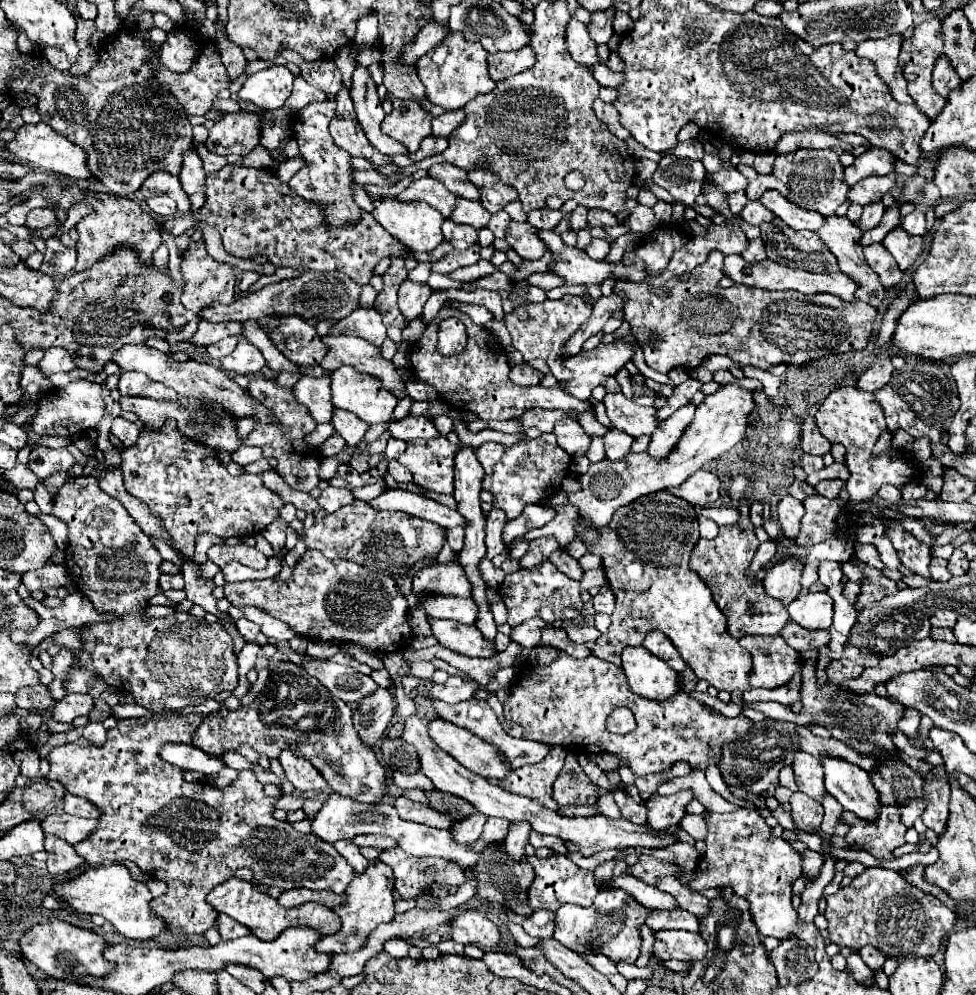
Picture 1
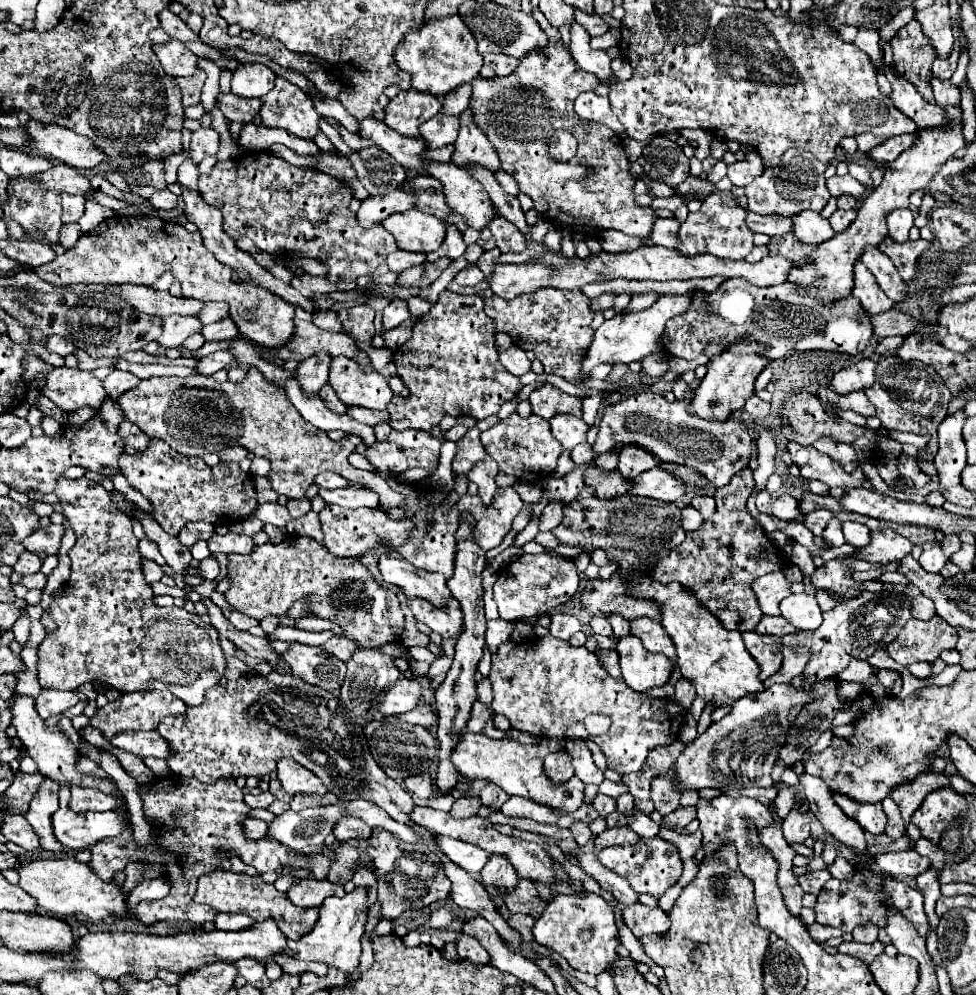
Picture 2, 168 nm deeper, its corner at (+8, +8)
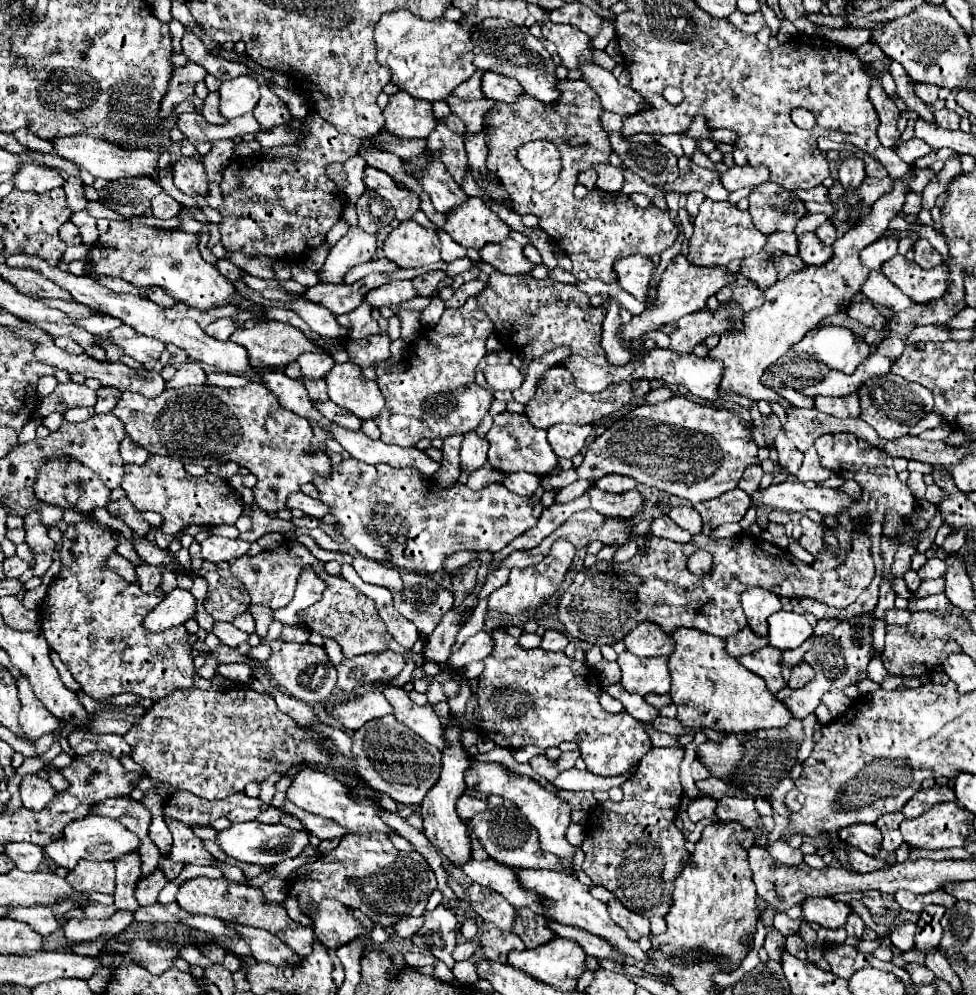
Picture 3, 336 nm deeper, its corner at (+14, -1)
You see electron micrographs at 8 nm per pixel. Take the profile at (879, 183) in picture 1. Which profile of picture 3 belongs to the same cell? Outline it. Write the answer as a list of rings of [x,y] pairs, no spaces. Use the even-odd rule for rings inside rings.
[[[816,186],[812,190],[798,190],[796,192],[800,200],[814,200],[814,202],[828,202],[828,188],[826,186]]]

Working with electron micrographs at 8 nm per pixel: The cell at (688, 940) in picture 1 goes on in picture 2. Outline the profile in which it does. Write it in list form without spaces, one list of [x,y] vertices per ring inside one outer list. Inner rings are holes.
[[[632,903],[624,907],[624,923],[636,937],[666,933],[670,929],[670,919],[660,907],[646,907],[642,903]]]

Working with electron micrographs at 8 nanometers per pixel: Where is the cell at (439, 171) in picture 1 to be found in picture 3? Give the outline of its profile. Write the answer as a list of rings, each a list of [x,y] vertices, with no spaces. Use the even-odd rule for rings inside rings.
[[[468,196],[460,206],[446,214],[444,230],[464,248],[482,248],[488,242],[508,238],[508,224],[502,222],[482,198]]]

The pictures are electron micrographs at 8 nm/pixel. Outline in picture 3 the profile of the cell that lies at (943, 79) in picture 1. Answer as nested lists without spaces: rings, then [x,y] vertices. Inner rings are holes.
[[[948,108],[934,110],[934,120],[936,120],[936,124],[940,124],[942,128],[948,128],[948,130],[956,130],[960,124],[960,116]]]

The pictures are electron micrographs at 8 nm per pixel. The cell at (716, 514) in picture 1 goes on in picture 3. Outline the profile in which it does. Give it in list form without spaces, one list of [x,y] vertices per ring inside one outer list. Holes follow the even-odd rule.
[[[678,506],[678,508],[672,508],[668,512],[668,516],[678,524],[682,526],[684,530],[688,530],[690,534],[698,534],[702,530],[702,518],[700,514],[692,508],[692,506]]]

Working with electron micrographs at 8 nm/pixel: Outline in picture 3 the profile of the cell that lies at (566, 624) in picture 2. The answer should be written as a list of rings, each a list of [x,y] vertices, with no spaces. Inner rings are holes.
[[[546,630],[546,634],[542,636],[542,648],[544,650],[564,650],[568,646],[568,638],[564,634],[560,634],[558,630]]]

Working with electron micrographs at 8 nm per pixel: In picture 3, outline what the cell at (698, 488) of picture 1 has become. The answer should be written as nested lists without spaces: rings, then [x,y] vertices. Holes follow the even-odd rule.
[[[592,488],[590,498],[592,498],[592,508],[604,516],[632,518],[644,506],[644,496],[638,490],[610,494],[610,492],[600,492],[600,488]]]

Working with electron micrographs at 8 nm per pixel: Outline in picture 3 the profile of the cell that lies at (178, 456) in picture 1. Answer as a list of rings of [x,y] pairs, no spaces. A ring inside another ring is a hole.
[[[150,456],[142,466],[126,464],[122,488],[128,500],[138,510],[152,510],[162,516],[160,530],[164,534],[174,536],[178,530],[184,530],[192,524],[214,528],[220,524],[234,524],[244,510],[244,502],[240,494],[224,480],[206,476],[190,476],[184,470],[184,464],[172,460],[168,456]]]

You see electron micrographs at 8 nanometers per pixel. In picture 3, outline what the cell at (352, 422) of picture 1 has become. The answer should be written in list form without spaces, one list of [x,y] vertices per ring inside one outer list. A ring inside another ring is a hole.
[[[320,378],[320,380],[304,380],[306,388],[308,388],[308,394],[314,402],[320,402],[320,400],[328,400],[328,394],[326,394],[326,382]]]

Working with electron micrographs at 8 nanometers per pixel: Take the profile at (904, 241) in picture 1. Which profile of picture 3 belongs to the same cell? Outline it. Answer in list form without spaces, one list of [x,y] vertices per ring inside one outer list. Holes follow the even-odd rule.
[[[896,254],[892,260],[884,262],[882,270],[892,284],[896,284],[918,304],[940,300],[950,286],[950,270],[944,264],[926,270],[916,262],[906,260],[902,254]]]

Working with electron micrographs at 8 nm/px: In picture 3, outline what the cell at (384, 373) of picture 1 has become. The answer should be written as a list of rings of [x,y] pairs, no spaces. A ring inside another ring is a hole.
[[[268,320],[264,324],[248,324],[248,328],[244,328],[244,332],[236,330],[230,340],[248,348],[248,354],[250,354],[254,368],[260,368],[260,370],[282,368],[282,366],[298,360],[298,356],[304,354],[304,352],[328,352],[322,346],[318,346],[314,340],[306,338],[306,334],[300,332],[298,328],[294,328],[290,324],[274,322],[274,320]]]

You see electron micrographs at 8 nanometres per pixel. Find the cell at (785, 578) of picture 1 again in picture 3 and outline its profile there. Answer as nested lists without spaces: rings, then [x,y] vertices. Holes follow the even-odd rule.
[[[750,588],[748,592],[742,594],[742,608],[748,618],[748,626],[758,634],[766,636],[768,634],[768,616],[774,612],[782,610],[782,602],[776,594],[762,590],[762,588]]]

